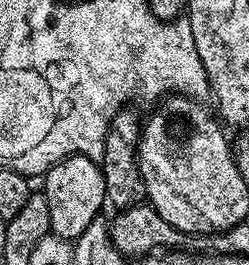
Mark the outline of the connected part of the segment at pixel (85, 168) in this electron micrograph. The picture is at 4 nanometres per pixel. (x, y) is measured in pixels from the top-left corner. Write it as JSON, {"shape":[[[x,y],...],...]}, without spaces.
{"shape":[[[68,155],[49,169],[43,176],[42,193],[48,198],[50,205],[51,234],[65,241],[76,240],[106,207],[108,190],[104,184],[101,164],[87,155]]]}

